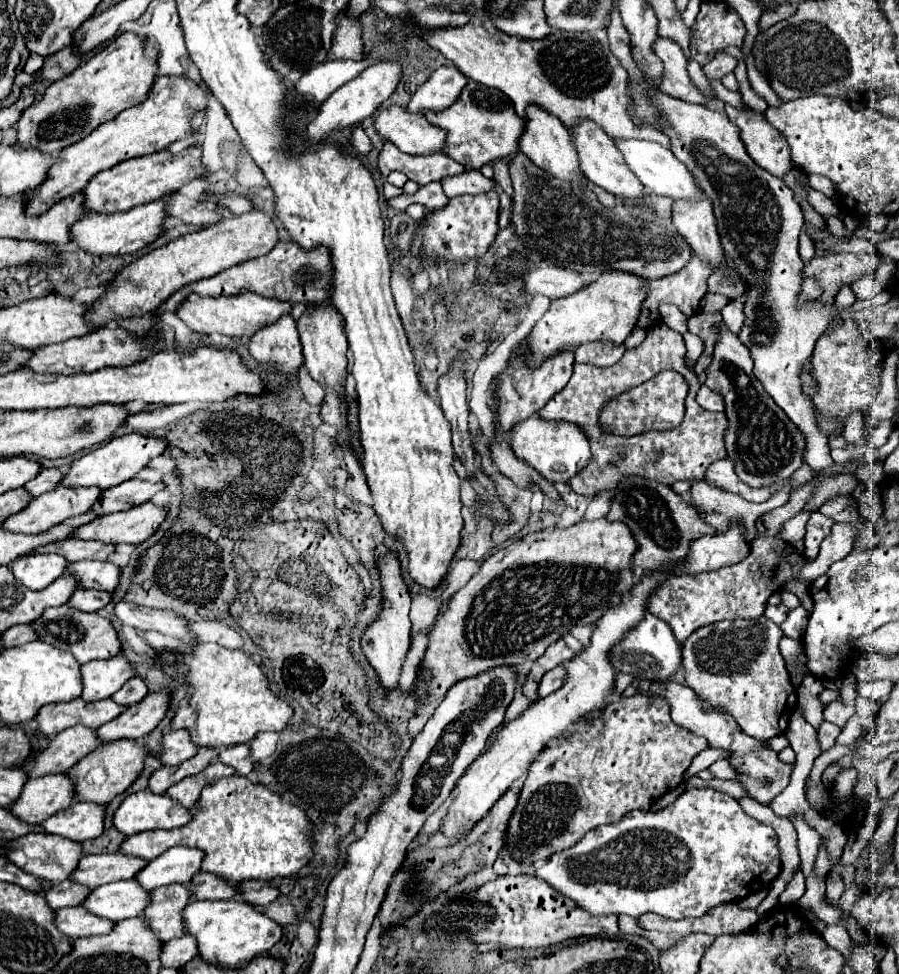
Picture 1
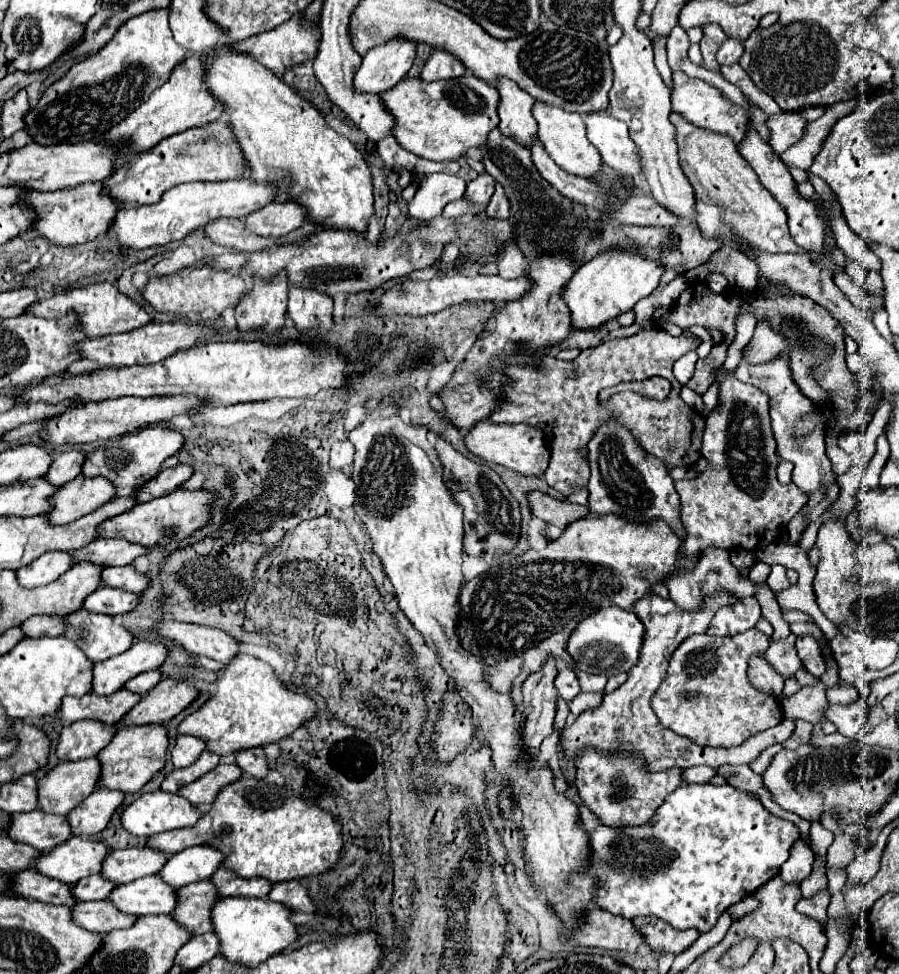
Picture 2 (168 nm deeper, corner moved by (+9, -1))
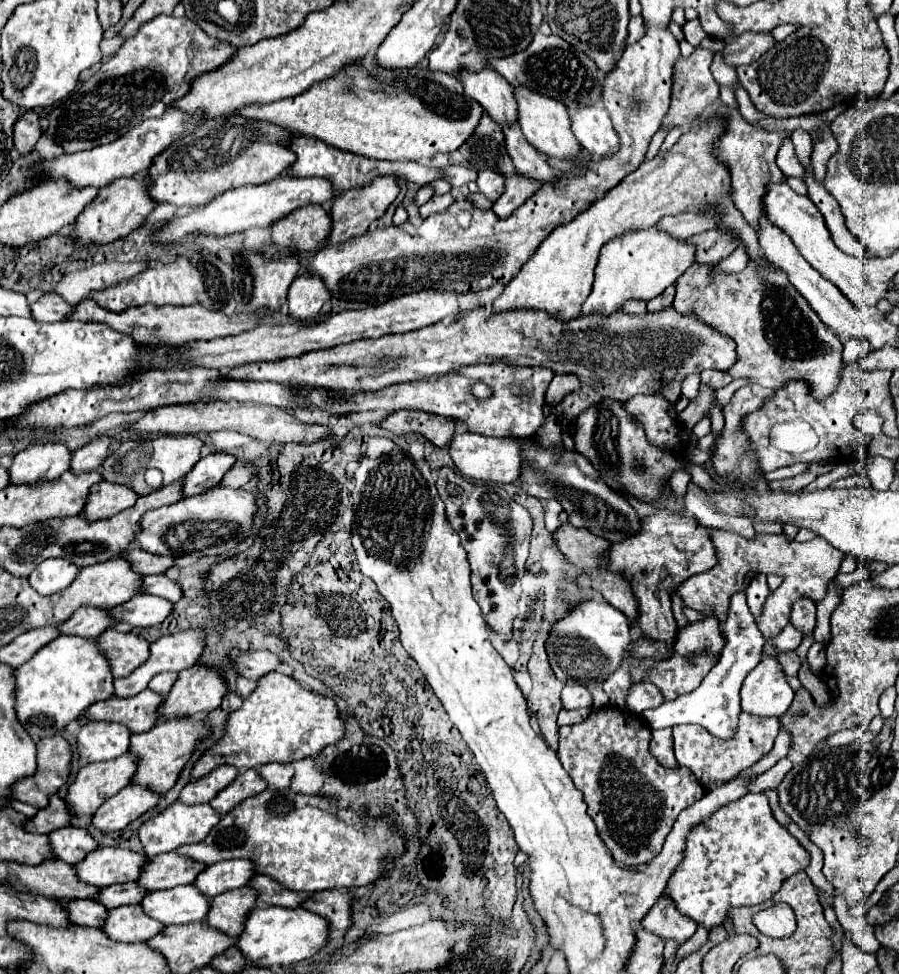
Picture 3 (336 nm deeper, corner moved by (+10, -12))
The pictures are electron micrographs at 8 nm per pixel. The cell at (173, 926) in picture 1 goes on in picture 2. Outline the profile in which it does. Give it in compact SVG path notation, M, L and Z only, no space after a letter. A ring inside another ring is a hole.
M209 880L193 882L175 892L177 906L171 912L173 920L183 926L191 936L211 932L209 906L217 900L217 890Z

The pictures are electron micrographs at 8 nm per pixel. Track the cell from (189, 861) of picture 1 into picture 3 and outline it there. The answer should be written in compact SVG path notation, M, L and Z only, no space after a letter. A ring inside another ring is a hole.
M232 859L232 861L220 861L216 865L208 865L200 877L196 877L194 885L200 887L200 891L208 893L208 897L216 897L220 893L240 889L248 885L248 881L256 875L256 865L252 861L244 859Z

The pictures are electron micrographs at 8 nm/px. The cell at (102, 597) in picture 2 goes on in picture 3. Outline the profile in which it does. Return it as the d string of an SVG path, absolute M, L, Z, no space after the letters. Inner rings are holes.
M140 593L132 601L112 609L112 617L116 623L130 623L132 627L160 625L172 613L174 613L174 603L146 593Z

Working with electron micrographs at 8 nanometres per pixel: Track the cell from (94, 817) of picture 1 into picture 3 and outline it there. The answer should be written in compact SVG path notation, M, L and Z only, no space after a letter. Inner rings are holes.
M140 785L124 787L118 795L110 797L96 813L94 813L94 825L96 829L104 833L120 831L128 823L142 817L146 811L158 807L162 793L150 791Z

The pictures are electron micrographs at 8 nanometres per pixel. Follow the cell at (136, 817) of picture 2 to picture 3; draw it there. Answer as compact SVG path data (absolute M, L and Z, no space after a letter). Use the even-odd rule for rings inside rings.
M176 801L166 811L152 817L148 823L144 823L140 827L140 841L142 841L148 857L154 857L154 855L160 855L160 853L170 853L170 851L176 851L182 845L204 841L204 837L210 833L210 829L220 819L222 819L222 815L216 809L212 809L212 805L184 805L184 803Z

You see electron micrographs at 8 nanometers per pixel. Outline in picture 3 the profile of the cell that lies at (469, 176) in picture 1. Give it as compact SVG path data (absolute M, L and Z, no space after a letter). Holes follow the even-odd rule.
M450 193L446 195L434 195L430 201L426 201L422 207L420 207L420 215L422 217L428 217L432 213L440 213L444 209L448 209L448 205L454 201L454 197Z

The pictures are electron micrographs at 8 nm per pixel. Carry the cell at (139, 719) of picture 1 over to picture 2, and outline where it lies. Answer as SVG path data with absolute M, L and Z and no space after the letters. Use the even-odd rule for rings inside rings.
M163 678L153 690L149 690L139 704L135 704L123 718L121 722L115 724L119 726L147 726L147 724L165 724L173 716L177 716L181 710L185 710L193 700L197 698L197 688L179 682L173 678Z

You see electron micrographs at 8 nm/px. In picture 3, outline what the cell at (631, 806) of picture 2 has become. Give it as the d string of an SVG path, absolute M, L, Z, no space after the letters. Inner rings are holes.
M614 707L594 709L586 721L560 727L558 757L576 789L582 791L600 839L616 863L634 869L660 853L680 811L706 793L690 769L660 765L648 749L650 739L652 731L640 715Z

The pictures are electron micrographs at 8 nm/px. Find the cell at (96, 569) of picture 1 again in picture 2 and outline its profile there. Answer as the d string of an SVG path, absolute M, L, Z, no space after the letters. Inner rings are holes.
M121 566L121 568L103 568L101 572L101 582L103 586L111 588L121 588L129 592L143 592L147 588L147 576L139 574L133 570L133 566Z

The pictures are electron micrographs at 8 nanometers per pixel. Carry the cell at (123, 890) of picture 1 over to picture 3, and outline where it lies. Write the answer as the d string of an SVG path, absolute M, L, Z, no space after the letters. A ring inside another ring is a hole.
M184 885L168 891L148 893L148 897L142 901L142 907L150 917L156 917L166 925L178 925L204 921L212 907L212 899L194 885Z

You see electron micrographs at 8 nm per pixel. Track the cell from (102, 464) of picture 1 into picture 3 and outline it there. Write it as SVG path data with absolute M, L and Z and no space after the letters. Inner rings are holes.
M148 435L148 437L140 437L134 441L126 441L122 443L118 449L112 451L112 455L104 461L102 465L102 473L106 481L112 483L120 483L120 485L132 485L132 489L136 489L136 493L146 495L152 491L152 487L144 481L144 473L146 469L154 467L160 469L164 475L164 483L168 485L180 477L184 477L186 473L192 471L192 467L200 461L200 449L202 449L202 441L194 435L184 435L184 437L176 437L176 435Z

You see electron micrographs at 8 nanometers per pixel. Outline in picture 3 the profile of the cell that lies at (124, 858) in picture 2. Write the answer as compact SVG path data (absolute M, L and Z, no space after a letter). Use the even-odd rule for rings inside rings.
M162 853L160 857L152 857L146 863L142 875L138 877L138 883L144 885L148 891L172 889L196 881L198 873L202 873L204 869L204 863L194 861L190 857L178 853Z

